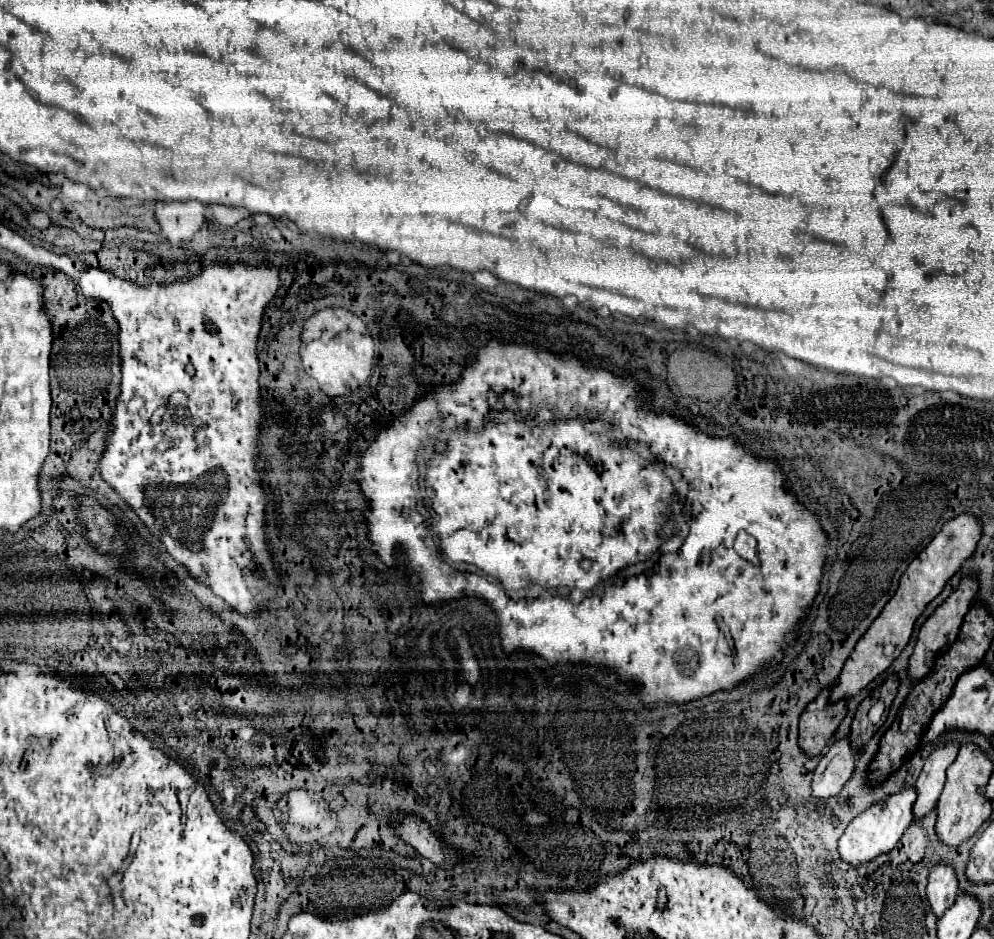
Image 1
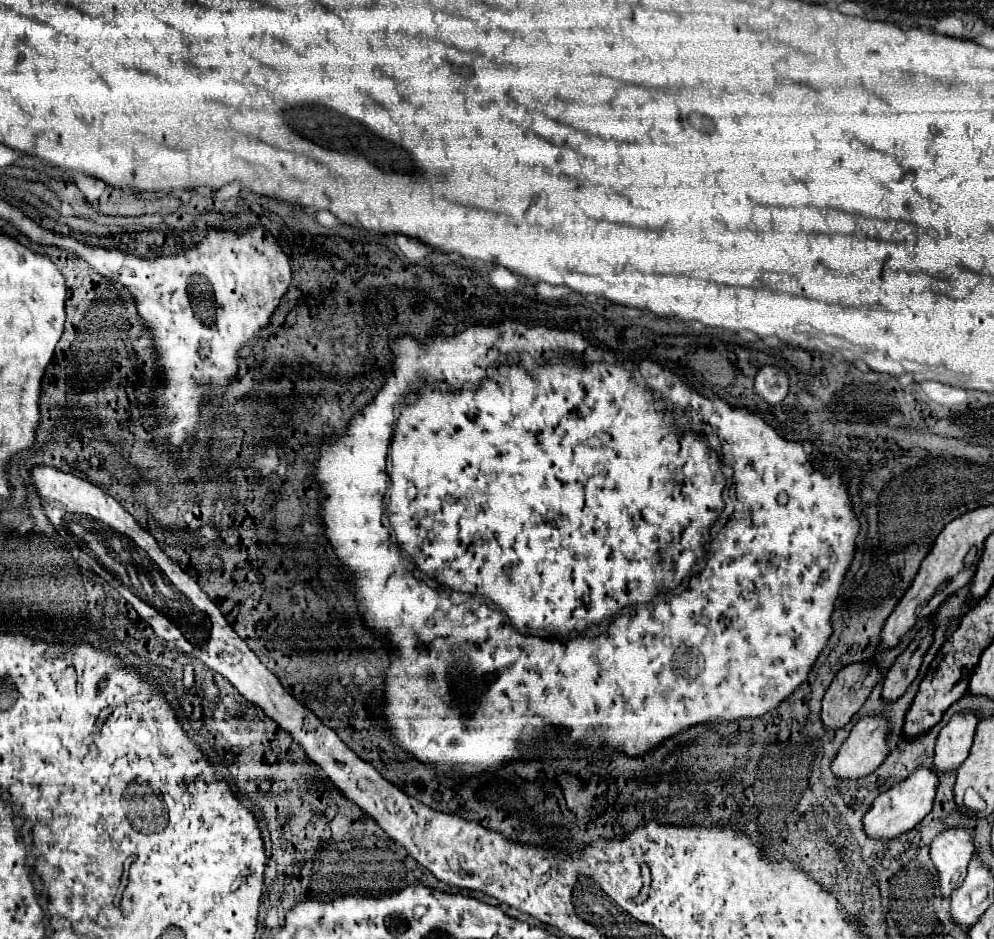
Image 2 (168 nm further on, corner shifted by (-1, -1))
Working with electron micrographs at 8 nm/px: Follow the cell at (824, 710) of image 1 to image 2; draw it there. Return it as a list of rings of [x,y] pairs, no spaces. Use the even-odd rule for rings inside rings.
[[[871,660],[841,668],[823,696],[823,728],[839,730],[849,724],[849,720],[863,706],[879,678],[879,668]]]

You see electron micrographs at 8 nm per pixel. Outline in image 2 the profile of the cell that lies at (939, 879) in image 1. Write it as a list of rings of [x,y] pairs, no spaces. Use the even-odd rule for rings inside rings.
[[[965,828],[945,830],[931,842],[931,860],[939,872],[943,898],[949,898],[951,892],[961,886],[973,854],[975,848],[971,840],[971,830]]]

